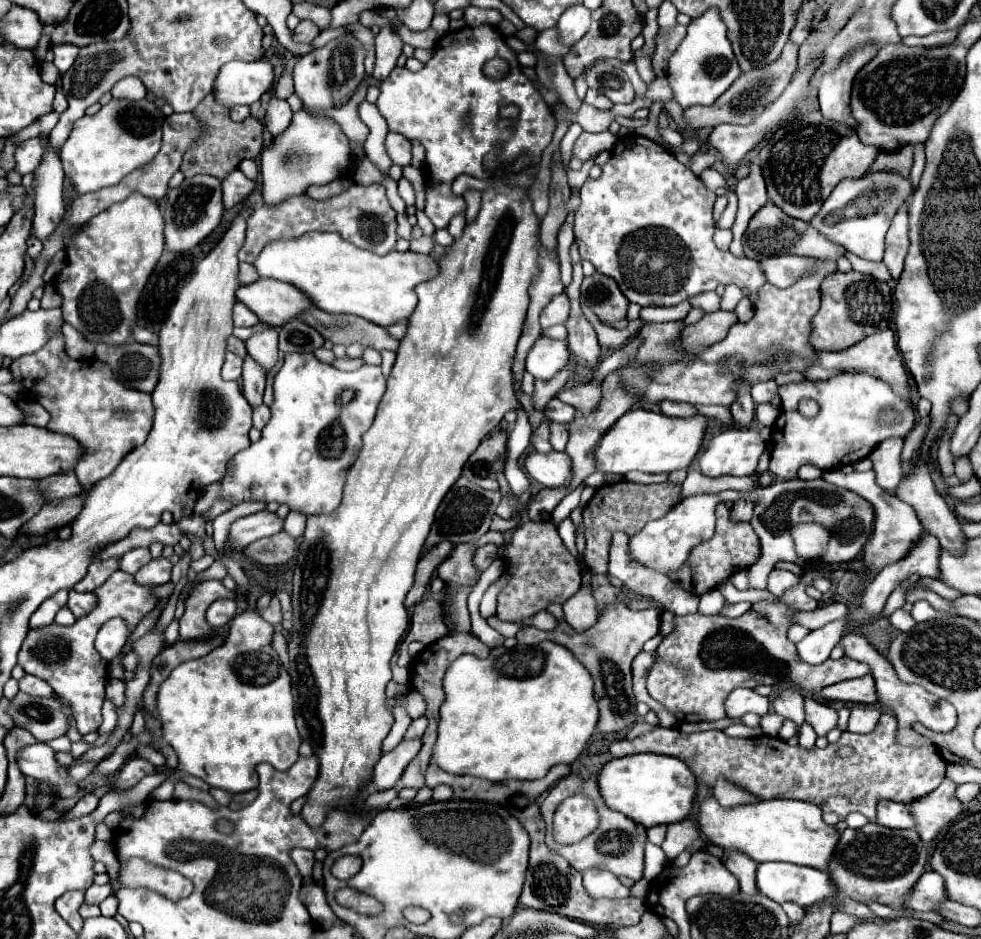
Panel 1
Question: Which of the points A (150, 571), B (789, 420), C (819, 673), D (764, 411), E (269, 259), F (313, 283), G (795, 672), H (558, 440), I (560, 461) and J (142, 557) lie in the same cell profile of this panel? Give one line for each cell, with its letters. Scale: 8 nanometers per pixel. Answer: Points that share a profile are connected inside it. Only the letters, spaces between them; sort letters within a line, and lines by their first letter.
A
B
C G
D
E F
H
I
J

